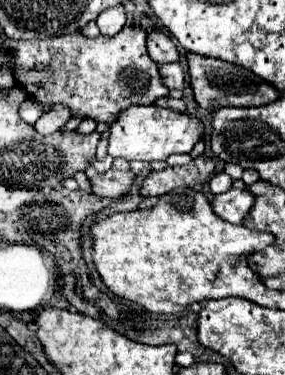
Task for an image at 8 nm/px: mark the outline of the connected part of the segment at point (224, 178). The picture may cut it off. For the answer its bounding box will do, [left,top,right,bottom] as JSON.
[210,173,232,195]

